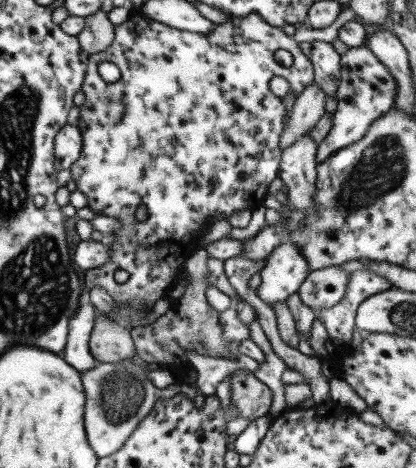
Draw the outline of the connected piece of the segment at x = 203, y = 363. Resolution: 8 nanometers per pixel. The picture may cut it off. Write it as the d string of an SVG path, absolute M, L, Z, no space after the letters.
M184 350L188 362L196 371L195 384L204 396L212 395L216 385L230 373L237 369L257 369L258 363L244 354L239 354L236 360L227 358L210 358L210 356L200 356L196 352Z

